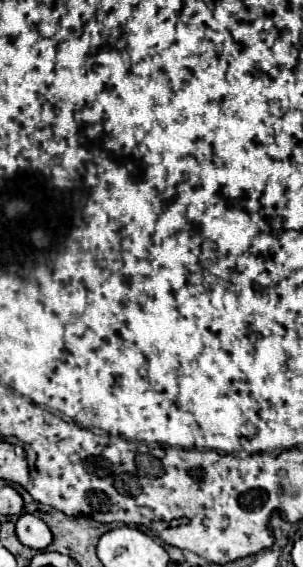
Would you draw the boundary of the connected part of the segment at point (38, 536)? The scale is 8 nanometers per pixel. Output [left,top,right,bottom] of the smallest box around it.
[17,514,53,550]

